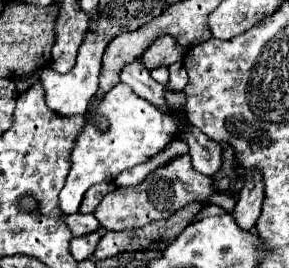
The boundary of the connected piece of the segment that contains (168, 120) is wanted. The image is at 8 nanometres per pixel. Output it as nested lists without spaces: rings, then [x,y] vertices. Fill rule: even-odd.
[[[117,84],[113,90],[109,90],[105,98],[95,104],[95,110],[109,118],[111,128],[101,134],[91,122],[87,122],[85,130],[79,134],[79,140],[71,152],[71,172],[59,194],[59,206],[65,214],[73,214],[79,210],[87,188],[99,182],[115,180],[119,172],[149,160],[173,138],[177,138],[175,132],[179,126],[173,122],[173,118],[151,106],[145,98],[137,96],[127,84]]]

